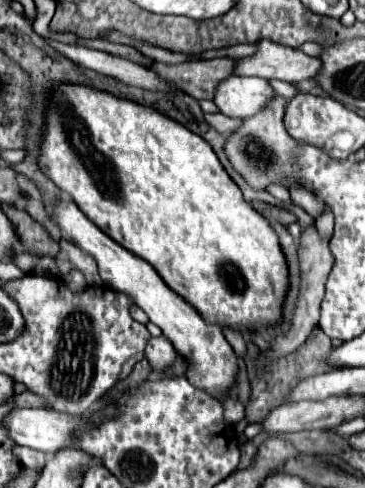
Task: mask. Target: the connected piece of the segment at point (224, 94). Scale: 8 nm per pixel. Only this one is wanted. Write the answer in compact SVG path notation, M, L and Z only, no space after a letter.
M233 75L219 85L213 101L223 115L245 119L253 117L253 113L259 113L259 109L269 105L273 97L275 91L269 81L259 77Z

